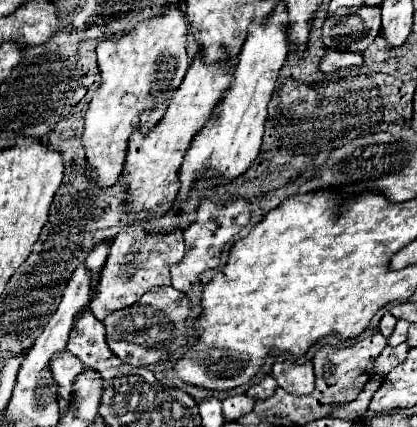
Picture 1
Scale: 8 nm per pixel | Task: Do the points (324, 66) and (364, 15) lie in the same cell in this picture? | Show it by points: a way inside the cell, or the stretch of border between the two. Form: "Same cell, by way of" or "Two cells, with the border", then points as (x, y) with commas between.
Two cells, with the border (328, 49), (334, 51), (362, 54)

